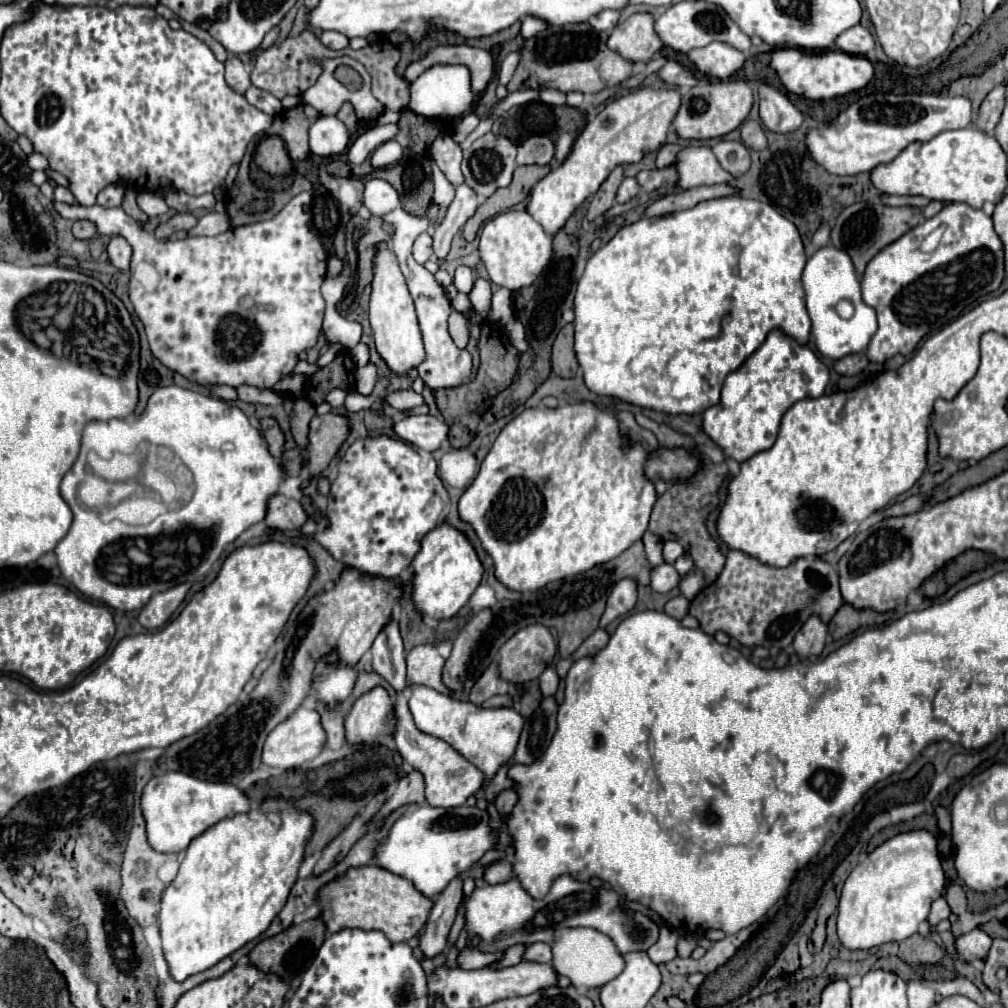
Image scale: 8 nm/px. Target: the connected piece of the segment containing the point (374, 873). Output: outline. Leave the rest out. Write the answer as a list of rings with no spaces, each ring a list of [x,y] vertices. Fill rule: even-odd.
[[[364,865],[358,869],[350,869],[344,877],[334,879],[322,891],[318,901],[322,903],[322,919],[326,923],[328,933],[350,929],[364,929],[364,931],[382,931],[390,941],[410,941],[416,937],[432,909],[428,897],[422,897],[410,881],[398,877],[394,873],[386,873],[386,869],[376,865]]]

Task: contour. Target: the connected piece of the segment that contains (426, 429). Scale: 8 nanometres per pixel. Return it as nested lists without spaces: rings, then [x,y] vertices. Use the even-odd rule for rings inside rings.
[[[412,415],[394,425],[394,433],[424,451],[436,451],[444,441],[448,441],[450,427],[444,419],[434,415]]]

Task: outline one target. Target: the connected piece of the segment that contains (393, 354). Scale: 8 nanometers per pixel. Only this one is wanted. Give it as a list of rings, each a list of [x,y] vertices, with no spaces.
[[[388,243],[378,245],[378,255],[374,261],[370,325],[374,331],[374,339],[376,339],[376,349],[392,373],[410,375],[426,359],[426,351],[422,345],[422,333],[418,329],[418,319],[416,319],[416,311],[414,311],[414,301],[408,293],[404,275],[400,271],[398,261],[396,261],[394,253],[390,251]]]

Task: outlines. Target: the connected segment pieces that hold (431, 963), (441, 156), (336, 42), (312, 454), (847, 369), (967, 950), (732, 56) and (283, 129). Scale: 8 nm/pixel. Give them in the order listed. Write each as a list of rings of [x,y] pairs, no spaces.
[[[416,951],[416,957],[420,959],[420,963],[422,963],[422,967],[426,969],[426,973],[432,973],[438,965],[442,965],[444,961],[446,961],[446,957],[444,957],[444,953],[442,955],[438,955],[438,957],[434,957],[434,959],[422,959],[422,955],[420,955],[420,951]]]
[[[438,135],[430,147],[432,157],[436,159],[438,167],[442,169],[442,173],[446,175],[446,179],[452,185],[464,183],[462,171],[460,171],[460,161],[462,161],[462,149],[458,147],[458,143],[452,141],[452,137],[448,135]]]
[[[324,31],[320,41],[330,47],[330,49],[344,49],[348,47],[348,37],[342,35],[342,33],[336,33],[336,31]]]
[[[326,413],[318,415],[310,423],[310,445],[308,445],[308,467],[310,477],[318,475],[322,469],[330,465],[330,461],[338,455],[340,447],[350,435],[350,421],[346,415]]]
[[[854,353],[854,355],[846,355],[838,359],[834,369],[840,375],[858,375],[866,369],[866,365],[868,365],[868,357],[864,353]]]
[[[974,929],[974,931],[958,937],[958,941],[956,941],[956,949],[966,961],[984,959],[988,955],[990,945],[992,945],[992,939],[980,929]]]
[[[718,41],[710,43],[708,47],[692,49],[688,55],[690,61],[698,67],[698,71],[718,79],[728,79],[744,63],[744,53],[740,53],[730,45],[722,45]]]
[[[298,103],[292,109],[284,109],[274,117],[274,123],[268,131],[268,135],[278,135],[286,143],[288,155],[292,161],[302,161],[308,157],[308,131],[316,123],[320,113],[306,105]]]

